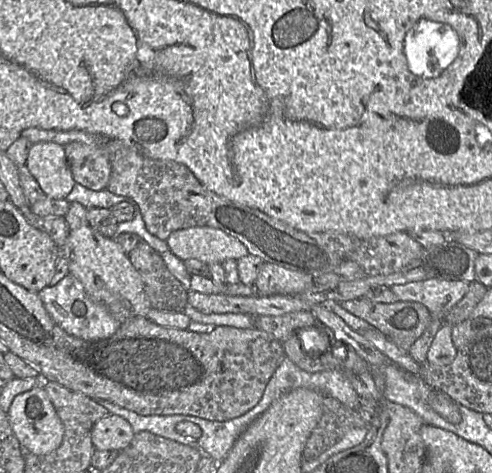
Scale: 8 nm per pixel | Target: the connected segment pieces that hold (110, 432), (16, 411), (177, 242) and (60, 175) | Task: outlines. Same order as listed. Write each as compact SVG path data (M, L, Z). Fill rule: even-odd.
M116 414L103 416L91 430L91 441L95 450L122 451L131 442L134 432L127 420Z
M43 382L13 399L8 410L8 419L25 452L45 455L57 449L63 440L63 424L43 387Z
M195 226L171 232L166 239L170 252L181 260L197 259L205 264L238 260L248 253L236 238L220 229Z
M33 144L25 165L49 198L66 198L76 184L66 160L65 148L60 144Z

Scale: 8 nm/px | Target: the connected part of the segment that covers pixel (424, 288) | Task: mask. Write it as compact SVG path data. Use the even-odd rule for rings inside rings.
M428 279L391 287L398 301L418 302L431 314L424 333L415 341L408 354L415 362L426 361L427 352L439 329L445 324L448 312L465 296L469 283L443 279Z

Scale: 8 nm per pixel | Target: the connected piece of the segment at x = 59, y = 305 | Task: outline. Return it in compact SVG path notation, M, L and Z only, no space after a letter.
M68 273L56 285L38 292L52 320L67 334L83 340L101 340L111 337L122 323L115 320L105 305L91 300L79 280Z

